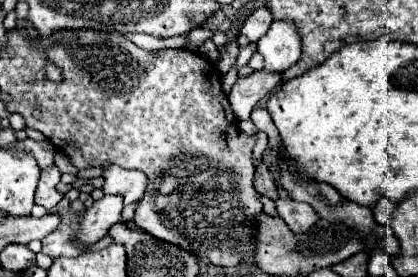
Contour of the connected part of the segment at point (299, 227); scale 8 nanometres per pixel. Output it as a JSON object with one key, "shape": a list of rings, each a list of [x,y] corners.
{"shape":[[[278,197],[276,199],[276,211],[294,233],[304,233],[318,221],[314,209],[308,207],[308,203],[300,203],[294,199]]]}

